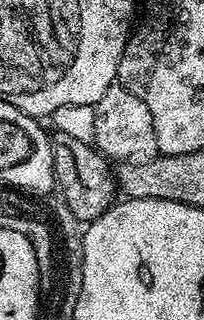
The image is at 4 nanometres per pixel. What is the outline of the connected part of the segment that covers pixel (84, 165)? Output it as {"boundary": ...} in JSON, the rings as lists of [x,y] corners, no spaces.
{"boundary":[[[55,133],[51,138],[55,163],[55,183],[58,192],[69,203],[69,211],[81,223],[96,221],[117,200],[115,169],[94,144],[73,139],[64,133]]]}

